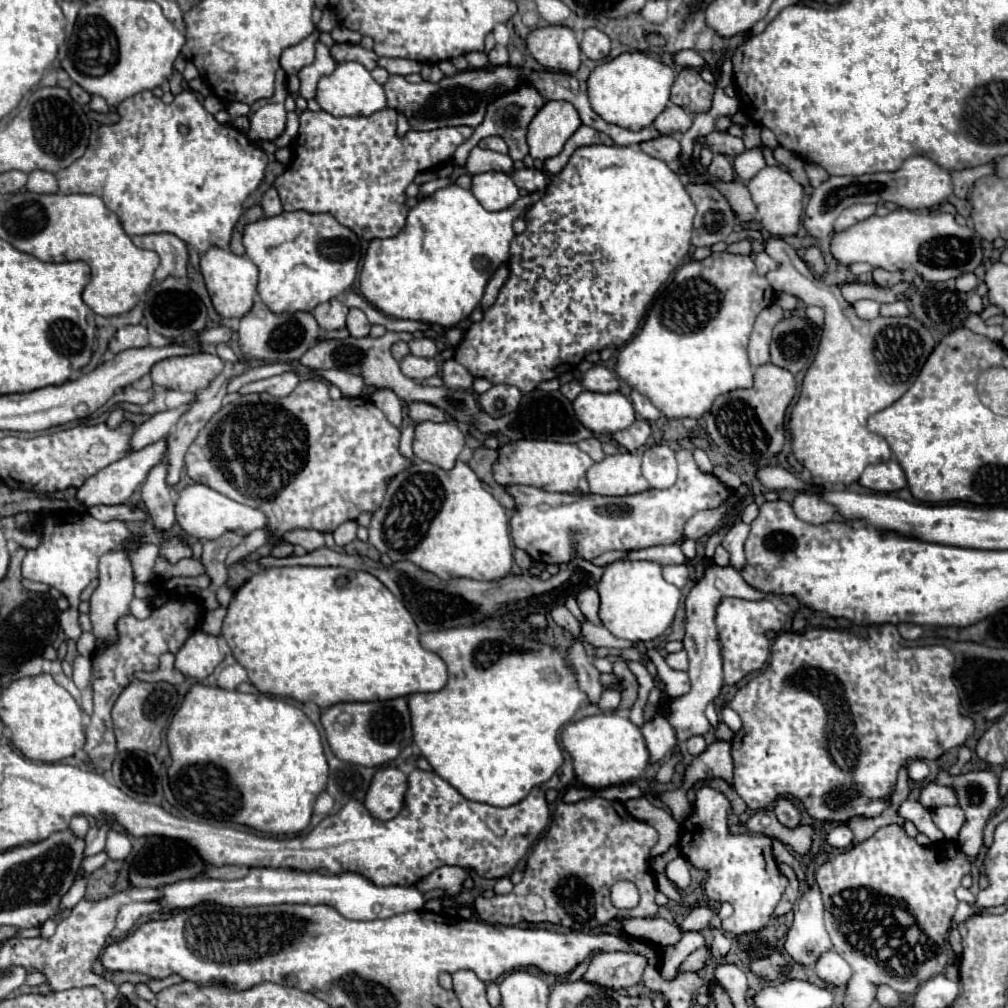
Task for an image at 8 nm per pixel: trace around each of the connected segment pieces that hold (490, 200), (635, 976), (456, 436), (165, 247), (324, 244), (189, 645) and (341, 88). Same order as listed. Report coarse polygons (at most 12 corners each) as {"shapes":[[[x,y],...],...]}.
{"shapes":[[[504,172],[472,176],[470,190],[486,210],[504,210],[520,196]],[[604,952],[584,980],[612,990],[642,980],[648,958]],[[452,422],[414,426],[416,458],[450,470],[464,448]],[[170,232],[132,236],[138,248],[158,252],[156,280],[186,276],[188,250]],[[306,210],[244,228],[258,296],[310,312],[354,282],[360,240]],[[198,630],[178,650],[186,678],[210,676],[222,660],[216,638]],[[358,62],[320,78],[316,102],[332,116],[386,108],[384,88]]]}

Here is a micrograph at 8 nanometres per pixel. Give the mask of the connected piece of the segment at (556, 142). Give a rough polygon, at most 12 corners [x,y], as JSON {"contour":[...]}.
{"contour":[[546,102],[528,124],[530,156],[560,154],[578,130],[570,102]]}

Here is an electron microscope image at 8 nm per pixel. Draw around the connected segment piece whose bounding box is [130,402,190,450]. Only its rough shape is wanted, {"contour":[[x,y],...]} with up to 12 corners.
{"contour":[[190,402],[154,414],[136,428],[134,450],[168,436]]}

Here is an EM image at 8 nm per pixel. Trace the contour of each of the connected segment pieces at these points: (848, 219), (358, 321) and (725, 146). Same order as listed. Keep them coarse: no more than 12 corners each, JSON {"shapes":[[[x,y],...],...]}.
{"shapes":[[[856,204],[846,208],[834,230],[846,230],[870,218],[876,204]],[[350,308],[346,326],[354,338],[368,336],[370,322],[358,308]],[[718,132],[700,138],[714,152],[732,156],[746,150],[742,138]]]}

